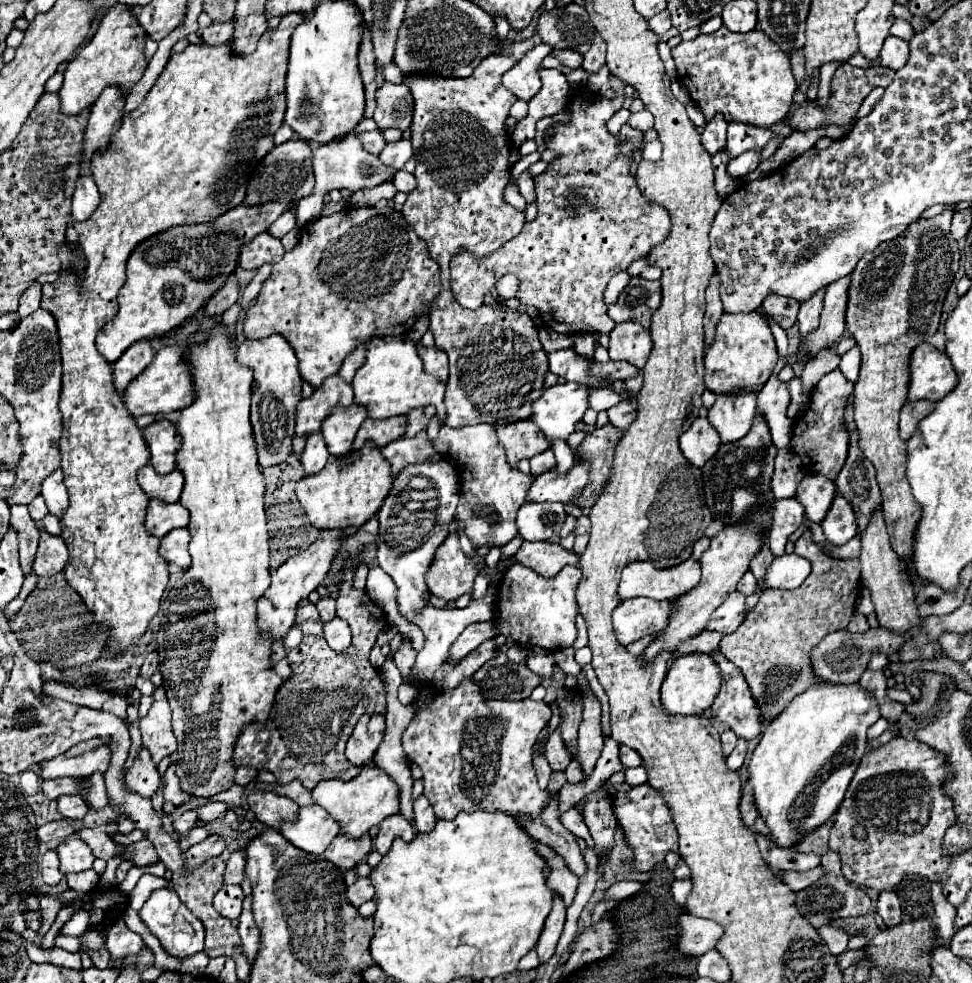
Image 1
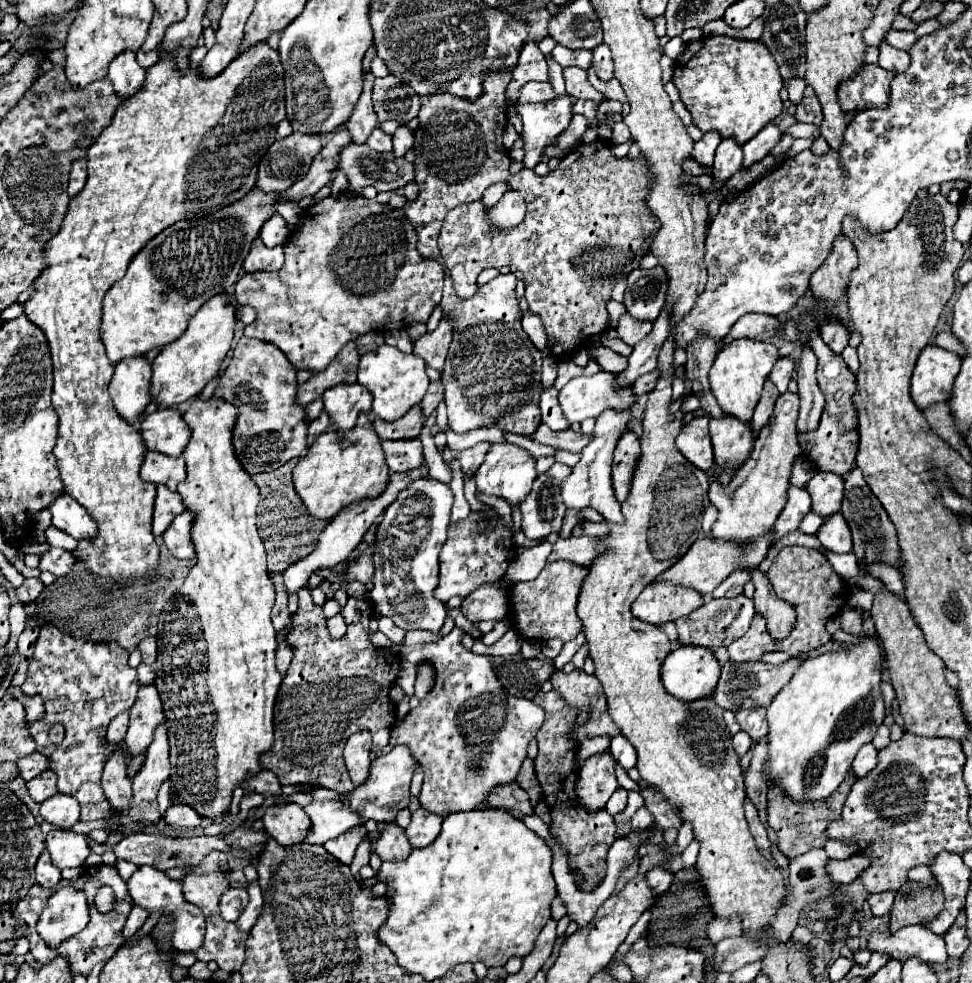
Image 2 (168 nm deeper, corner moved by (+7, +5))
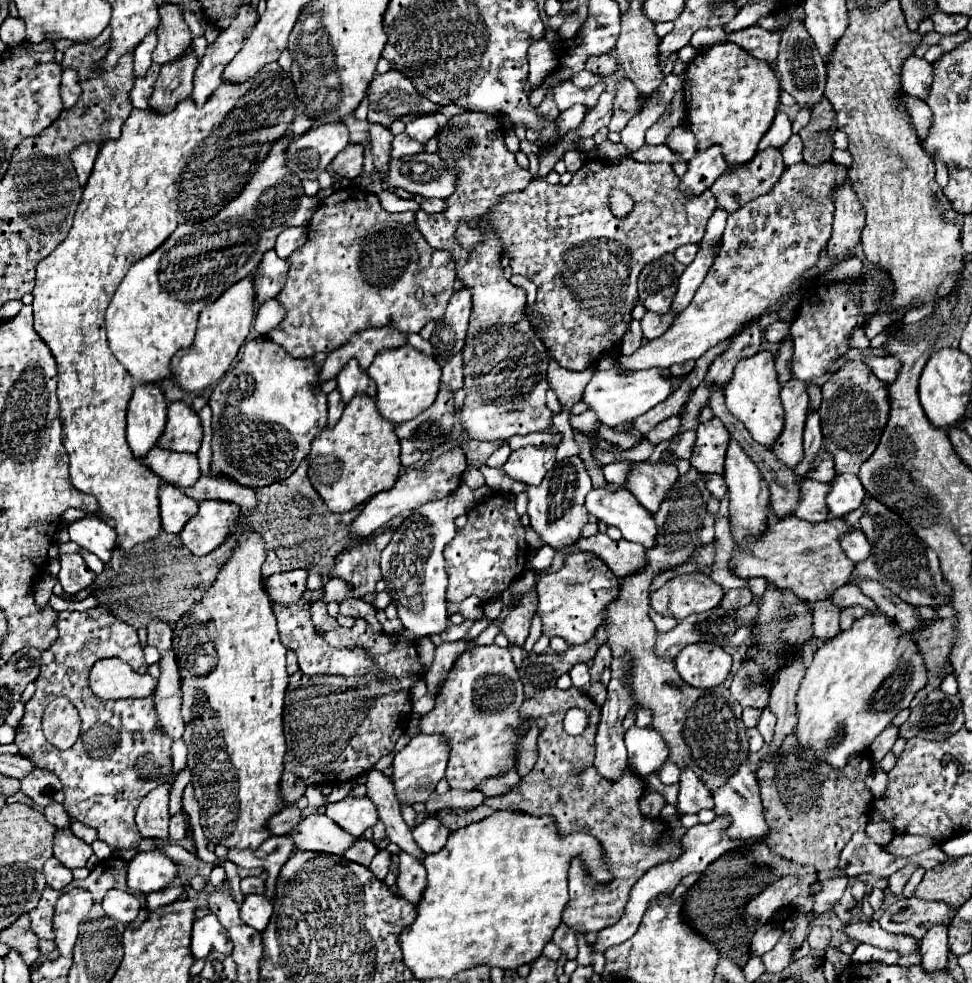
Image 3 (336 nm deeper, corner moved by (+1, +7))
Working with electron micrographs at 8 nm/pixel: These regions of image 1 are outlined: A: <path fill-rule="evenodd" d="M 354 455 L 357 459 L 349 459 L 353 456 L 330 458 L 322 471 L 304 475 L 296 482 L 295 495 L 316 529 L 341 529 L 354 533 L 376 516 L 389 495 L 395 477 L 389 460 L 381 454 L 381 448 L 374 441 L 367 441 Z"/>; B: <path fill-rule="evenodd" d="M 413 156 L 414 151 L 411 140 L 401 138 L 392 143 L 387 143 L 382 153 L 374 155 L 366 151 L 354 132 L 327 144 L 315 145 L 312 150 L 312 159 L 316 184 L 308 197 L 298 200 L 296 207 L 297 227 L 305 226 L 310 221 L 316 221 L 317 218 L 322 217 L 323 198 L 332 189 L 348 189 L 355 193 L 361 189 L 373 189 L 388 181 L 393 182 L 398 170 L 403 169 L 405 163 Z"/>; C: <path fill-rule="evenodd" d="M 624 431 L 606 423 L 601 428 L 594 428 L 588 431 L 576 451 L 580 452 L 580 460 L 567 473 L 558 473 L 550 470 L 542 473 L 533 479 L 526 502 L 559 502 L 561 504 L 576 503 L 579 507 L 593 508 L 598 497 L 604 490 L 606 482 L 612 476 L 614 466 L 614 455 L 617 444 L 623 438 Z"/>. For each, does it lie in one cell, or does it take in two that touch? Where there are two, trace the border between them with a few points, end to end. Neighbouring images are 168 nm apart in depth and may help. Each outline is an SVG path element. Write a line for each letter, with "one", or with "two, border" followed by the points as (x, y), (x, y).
A: one
B: two, border (379, 154), (378, 157), (385, 164), (398, 169)
C: two, border (580, 460), (587, 462), (590, 466), (590, 471), (589, 481), (576, 502)

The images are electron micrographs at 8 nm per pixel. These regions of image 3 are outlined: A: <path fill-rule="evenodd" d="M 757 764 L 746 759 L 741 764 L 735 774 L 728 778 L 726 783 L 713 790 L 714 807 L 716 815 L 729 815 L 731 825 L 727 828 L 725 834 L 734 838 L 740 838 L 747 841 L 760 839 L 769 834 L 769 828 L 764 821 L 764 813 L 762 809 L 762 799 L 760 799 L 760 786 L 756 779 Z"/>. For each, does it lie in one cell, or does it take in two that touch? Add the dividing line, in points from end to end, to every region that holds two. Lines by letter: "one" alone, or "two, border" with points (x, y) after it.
A: one

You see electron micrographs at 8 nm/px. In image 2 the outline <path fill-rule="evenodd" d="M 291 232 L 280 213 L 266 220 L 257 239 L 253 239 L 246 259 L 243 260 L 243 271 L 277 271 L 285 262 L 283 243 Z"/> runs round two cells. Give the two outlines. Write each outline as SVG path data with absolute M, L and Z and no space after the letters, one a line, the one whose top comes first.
M277 213L263 224L259 237L267 248L272 248L283 245L290 237L290 234L291 232L284 221L284 217Z
M260 237L253 239L252 245L246 259L243 260L243 271L277 271L282 268L285 262L283 245L267 248Z

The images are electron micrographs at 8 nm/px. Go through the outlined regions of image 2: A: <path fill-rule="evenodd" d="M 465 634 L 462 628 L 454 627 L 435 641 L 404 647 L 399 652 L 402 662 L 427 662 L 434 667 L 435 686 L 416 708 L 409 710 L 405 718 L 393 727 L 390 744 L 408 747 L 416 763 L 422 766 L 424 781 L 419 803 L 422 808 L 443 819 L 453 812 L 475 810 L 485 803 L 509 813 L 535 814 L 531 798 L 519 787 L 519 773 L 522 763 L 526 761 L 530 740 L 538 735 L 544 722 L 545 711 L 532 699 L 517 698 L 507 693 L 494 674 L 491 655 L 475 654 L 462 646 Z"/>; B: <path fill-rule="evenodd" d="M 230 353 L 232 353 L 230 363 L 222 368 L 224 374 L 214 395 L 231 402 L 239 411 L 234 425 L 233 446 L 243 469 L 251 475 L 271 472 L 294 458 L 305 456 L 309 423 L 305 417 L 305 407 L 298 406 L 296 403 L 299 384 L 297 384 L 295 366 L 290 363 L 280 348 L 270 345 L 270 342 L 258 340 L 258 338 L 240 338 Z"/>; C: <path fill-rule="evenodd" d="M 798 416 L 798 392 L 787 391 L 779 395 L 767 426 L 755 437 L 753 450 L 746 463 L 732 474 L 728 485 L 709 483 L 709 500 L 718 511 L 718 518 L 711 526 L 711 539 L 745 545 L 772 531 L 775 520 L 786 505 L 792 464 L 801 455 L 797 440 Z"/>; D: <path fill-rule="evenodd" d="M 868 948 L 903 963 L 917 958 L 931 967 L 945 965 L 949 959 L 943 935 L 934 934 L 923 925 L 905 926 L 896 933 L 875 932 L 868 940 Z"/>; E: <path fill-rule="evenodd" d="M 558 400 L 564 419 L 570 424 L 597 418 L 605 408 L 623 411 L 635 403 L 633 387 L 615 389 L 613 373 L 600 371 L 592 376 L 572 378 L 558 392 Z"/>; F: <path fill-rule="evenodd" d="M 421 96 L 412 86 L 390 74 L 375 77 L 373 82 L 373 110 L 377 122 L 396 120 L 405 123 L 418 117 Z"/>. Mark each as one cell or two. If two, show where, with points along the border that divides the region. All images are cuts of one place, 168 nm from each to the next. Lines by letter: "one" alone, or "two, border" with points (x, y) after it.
A: two, border (518, 785), (502, 784), (497, 786), (488, 795), (487, 802)
B: one
C: one
D: one
E: one
F: one

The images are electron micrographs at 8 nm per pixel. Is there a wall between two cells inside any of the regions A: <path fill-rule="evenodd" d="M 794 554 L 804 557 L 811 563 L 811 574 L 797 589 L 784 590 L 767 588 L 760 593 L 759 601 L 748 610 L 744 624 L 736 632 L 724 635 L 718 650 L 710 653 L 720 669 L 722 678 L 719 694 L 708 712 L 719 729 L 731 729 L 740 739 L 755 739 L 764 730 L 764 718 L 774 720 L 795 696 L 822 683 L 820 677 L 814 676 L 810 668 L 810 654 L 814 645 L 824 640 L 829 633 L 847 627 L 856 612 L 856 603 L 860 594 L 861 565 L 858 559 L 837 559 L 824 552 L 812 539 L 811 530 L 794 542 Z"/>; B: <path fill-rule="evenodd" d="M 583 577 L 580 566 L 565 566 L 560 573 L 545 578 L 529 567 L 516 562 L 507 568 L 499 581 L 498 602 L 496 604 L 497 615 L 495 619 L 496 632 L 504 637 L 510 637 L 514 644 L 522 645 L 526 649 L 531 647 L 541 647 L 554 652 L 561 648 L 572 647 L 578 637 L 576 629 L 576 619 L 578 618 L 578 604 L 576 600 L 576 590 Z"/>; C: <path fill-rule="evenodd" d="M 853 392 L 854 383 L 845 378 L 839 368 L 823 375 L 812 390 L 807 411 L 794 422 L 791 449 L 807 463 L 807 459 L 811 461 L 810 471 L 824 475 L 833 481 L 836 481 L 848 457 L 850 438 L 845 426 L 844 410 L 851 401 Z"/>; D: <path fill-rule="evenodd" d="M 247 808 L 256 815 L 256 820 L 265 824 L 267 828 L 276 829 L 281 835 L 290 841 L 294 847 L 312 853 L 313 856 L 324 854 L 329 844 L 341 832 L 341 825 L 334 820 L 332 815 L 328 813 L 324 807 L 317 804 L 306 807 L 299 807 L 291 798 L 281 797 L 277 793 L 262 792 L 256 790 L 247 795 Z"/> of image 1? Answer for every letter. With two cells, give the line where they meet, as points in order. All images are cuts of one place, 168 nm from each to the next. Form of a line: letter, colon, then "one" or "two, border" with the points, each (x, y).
A: two, border (717, 651), (738, 668), (763, 718)
B: one
C: one
D: two, border (299, 807), (297, 818), (292, 822), (285, 821), (279, 827), (279, 830)

